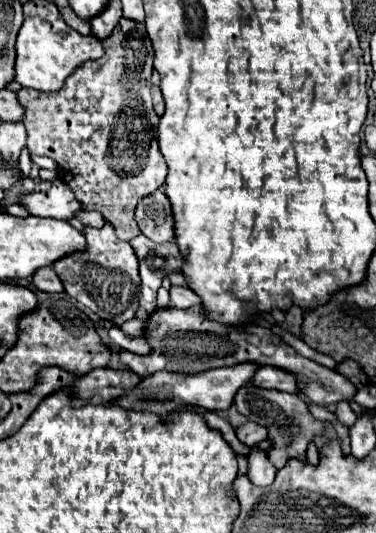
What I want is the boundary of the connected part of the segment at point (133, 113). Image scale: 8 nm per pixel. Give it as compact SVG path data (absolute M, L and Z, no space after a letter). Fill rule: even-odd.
M122 18L116 30L102 40L104 56L78 66L60 92L44 94L32 88L18 92L20 104L24 104L24 126L28 130L30 154L50 156L58 164L58 176L72 188L72 192L84 202L84 210L102 212L104 220L114 226L120 240L130 242L140 234L134 220L138 202L166 182L164 158L158 150L158 116L152 108L150 98L150 76L152 76L152 42L144 30L144 24Z

